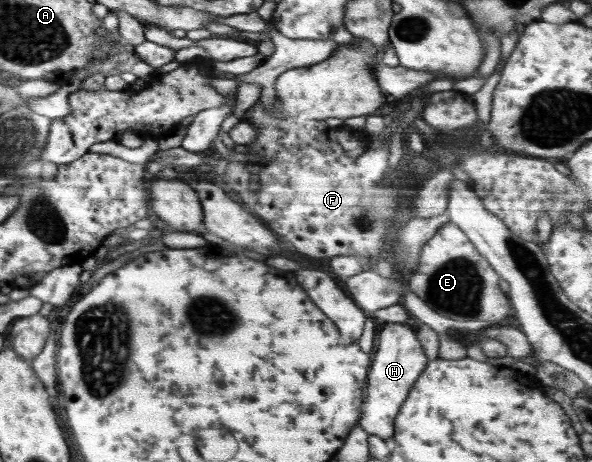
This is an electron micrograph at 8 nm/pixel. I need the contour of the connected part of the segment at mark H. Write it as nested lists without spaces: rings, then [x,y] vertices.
[[[384,325],[380,331],[380,343],[368,370],[363,412],[358,425],[369,435],[388,439],[394,435],[394,420],[412,386],[424,371],[428,359],[424,354],[417,333],[410,326]]]

